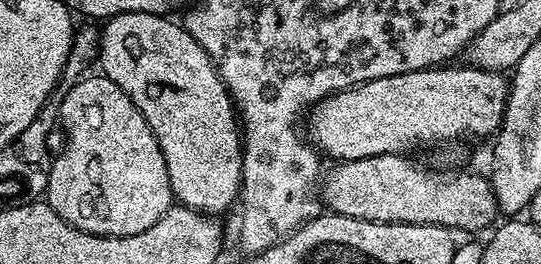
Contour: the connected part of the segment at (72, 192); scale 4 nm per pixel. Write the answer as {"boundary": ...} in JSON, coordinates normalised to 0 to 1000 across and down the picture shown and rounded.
{"boundary":[[[159,284],[118,341],[109,417],[109,473],[120,485],[120,568],[96,598],[91,633],[87,773],[140,867],[183,890],[226,898],[272,875],[322,773],[309,617],[272,451],[242,375],[205,299]]]}

